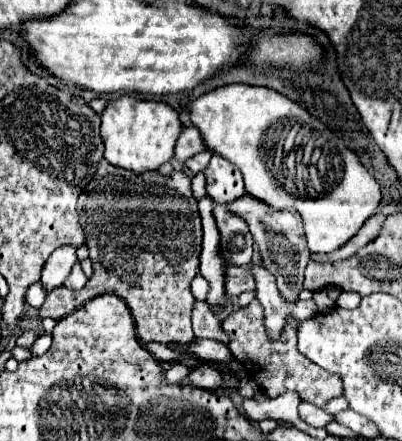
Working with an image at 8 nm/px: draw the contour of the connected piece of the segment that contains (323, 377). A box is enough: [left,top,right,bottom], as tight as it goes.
[223,299,341,407]

